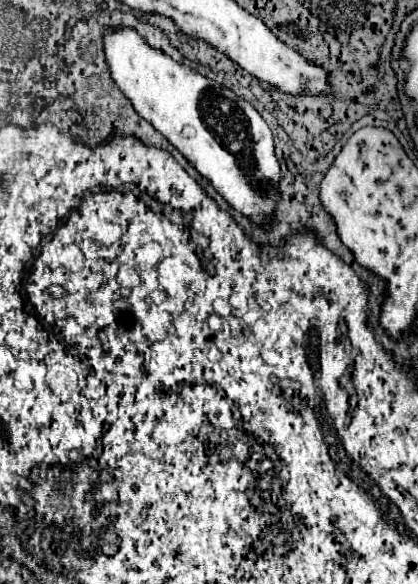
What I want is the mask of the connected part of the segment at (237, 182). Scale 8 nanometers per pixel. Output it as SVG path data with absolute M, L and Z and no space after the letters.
M113 27L103 33L103 53L111 69L113 81L129 97L135 111L147 119L157 131L161 131L171 145L175 145L191 165L211 181L211 185L231 203L233 209L241 211L255 223L269 223L267 215L273 211L277 201L277 183L279 183L279 161L275 157L273 135L265 119L257 109L237 97L233 91L223 87L217 81L207 79L197 69L177 63L161 49L149 47L147 41L131 27Z

